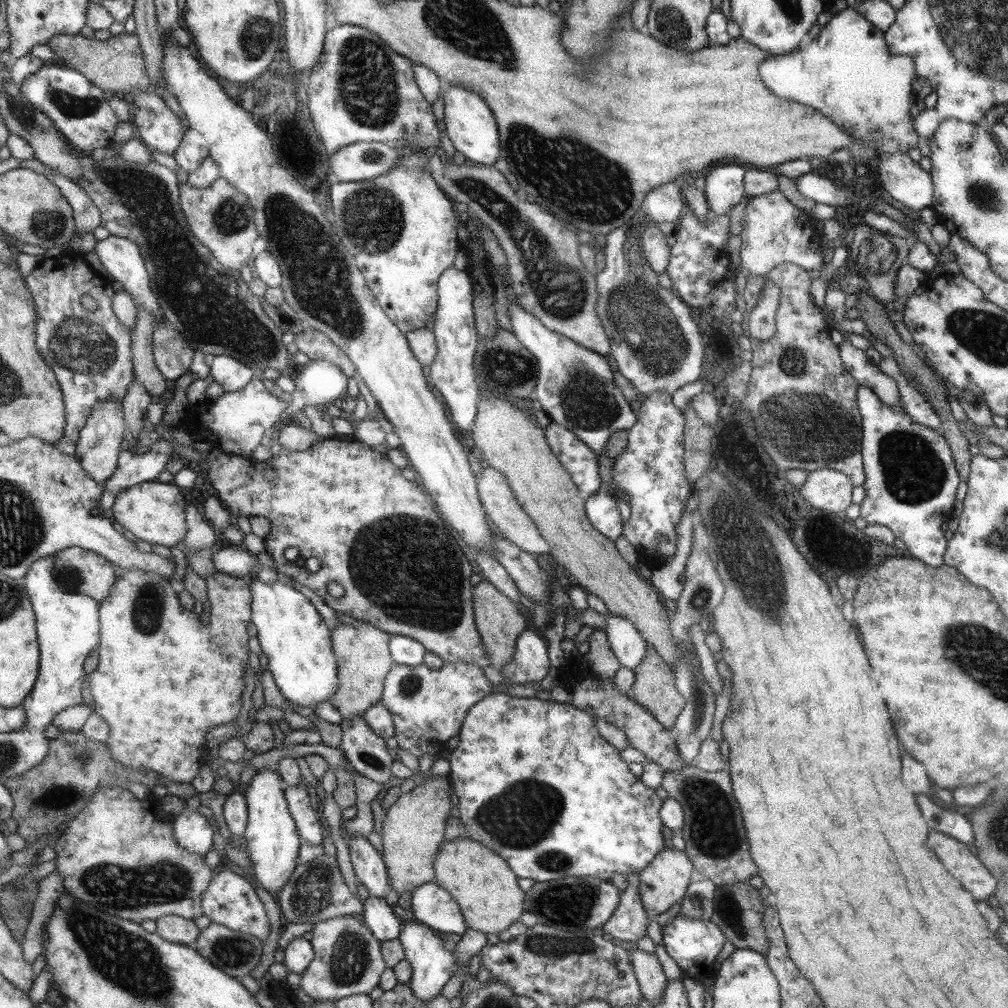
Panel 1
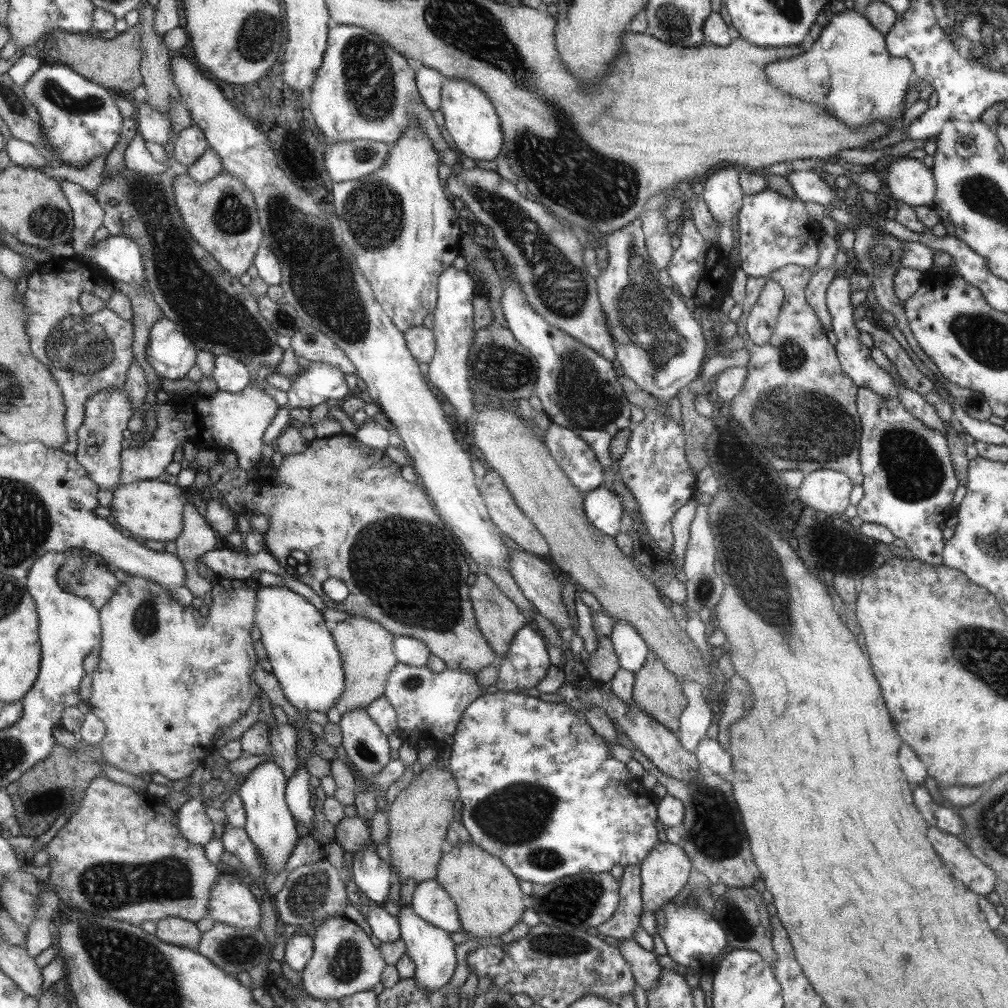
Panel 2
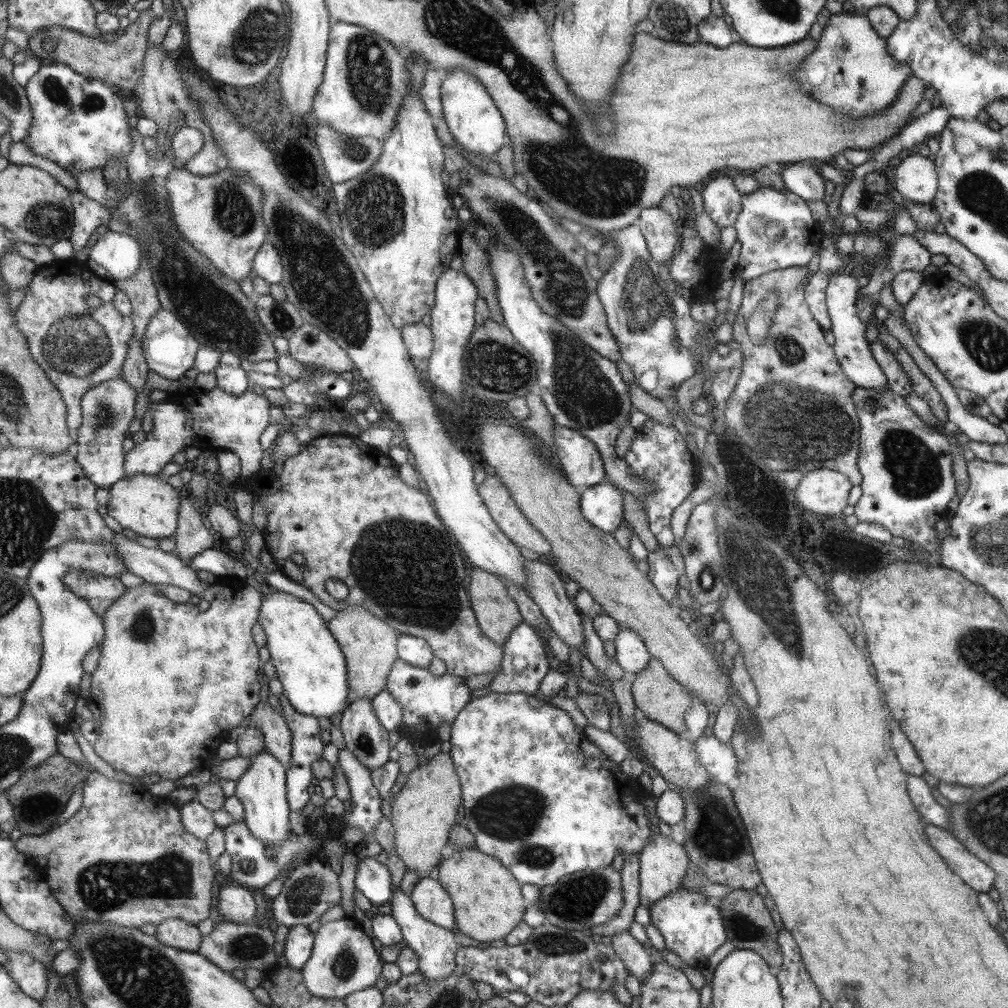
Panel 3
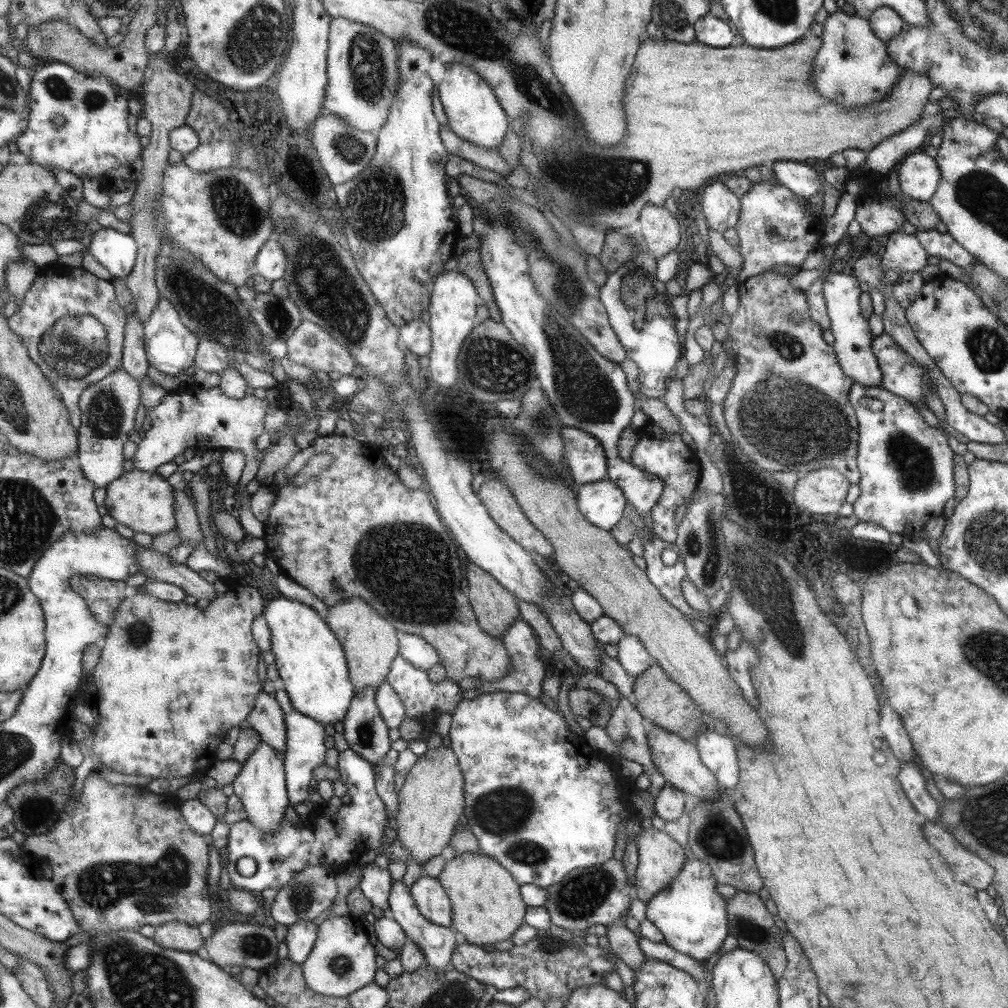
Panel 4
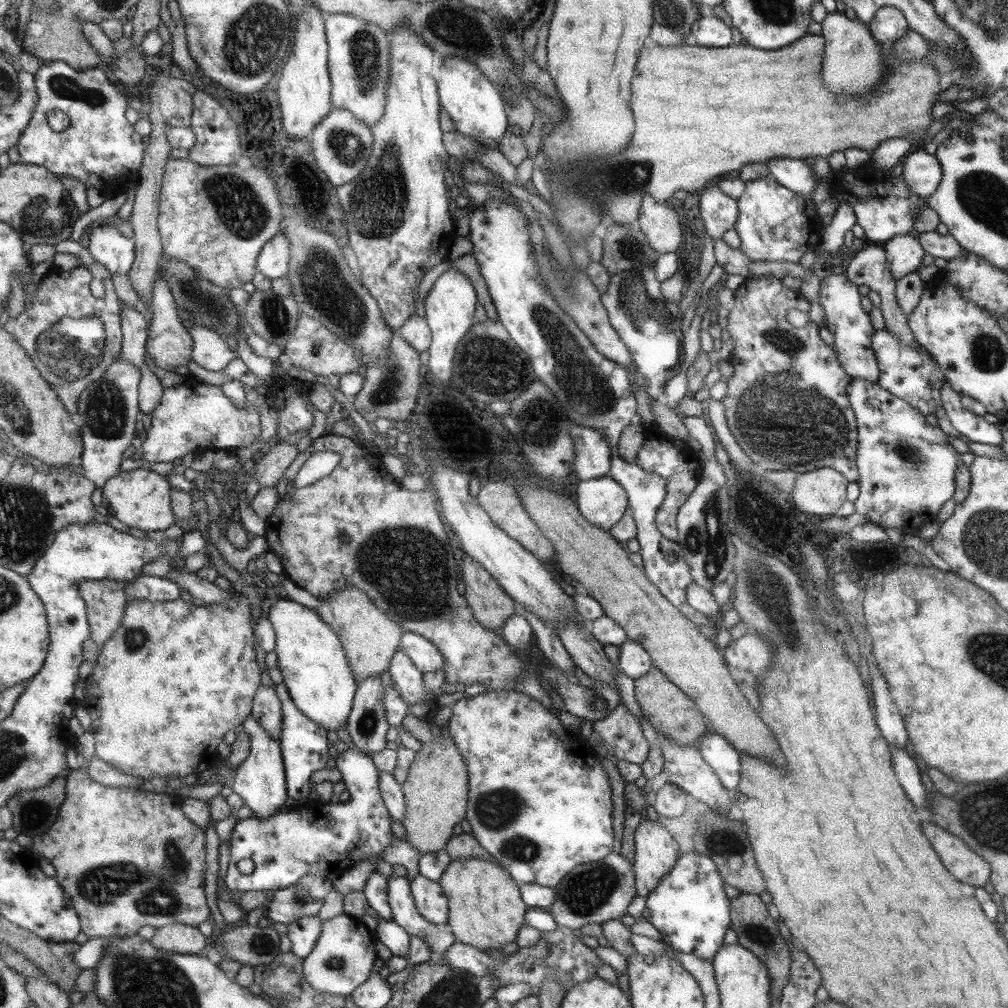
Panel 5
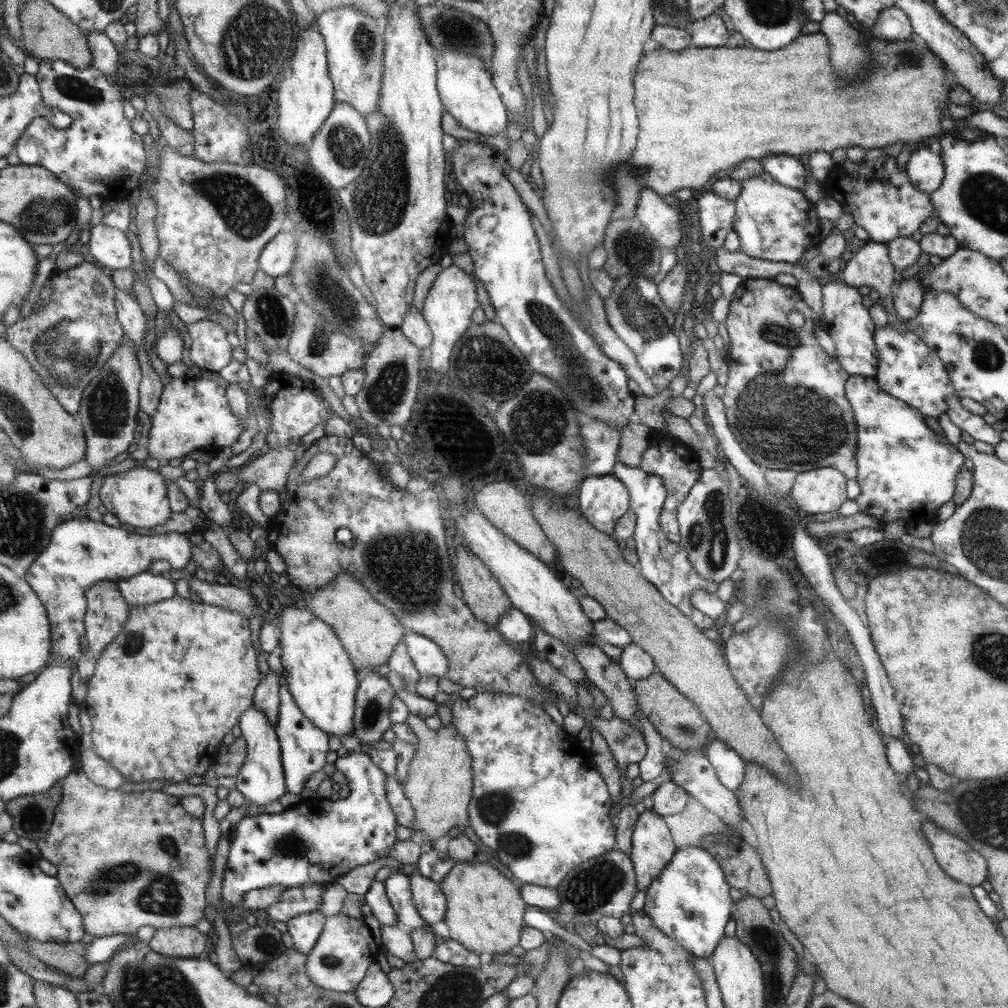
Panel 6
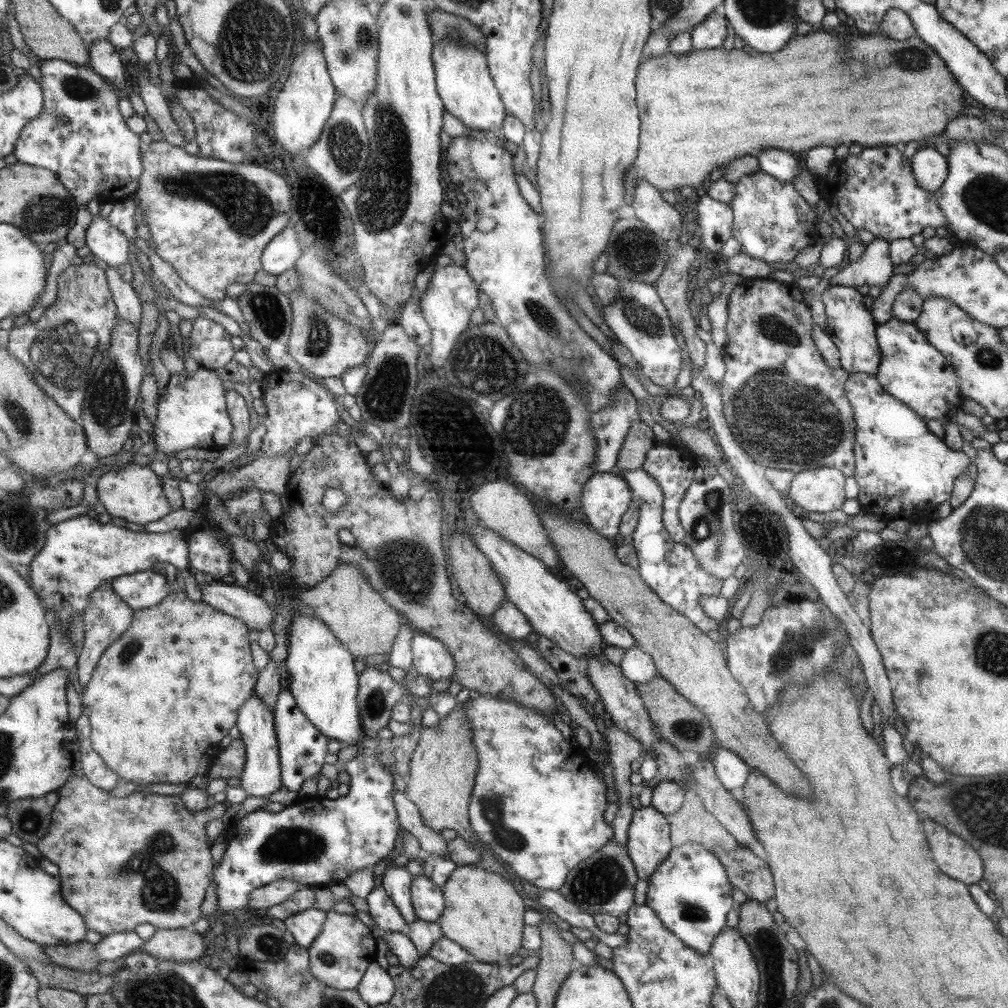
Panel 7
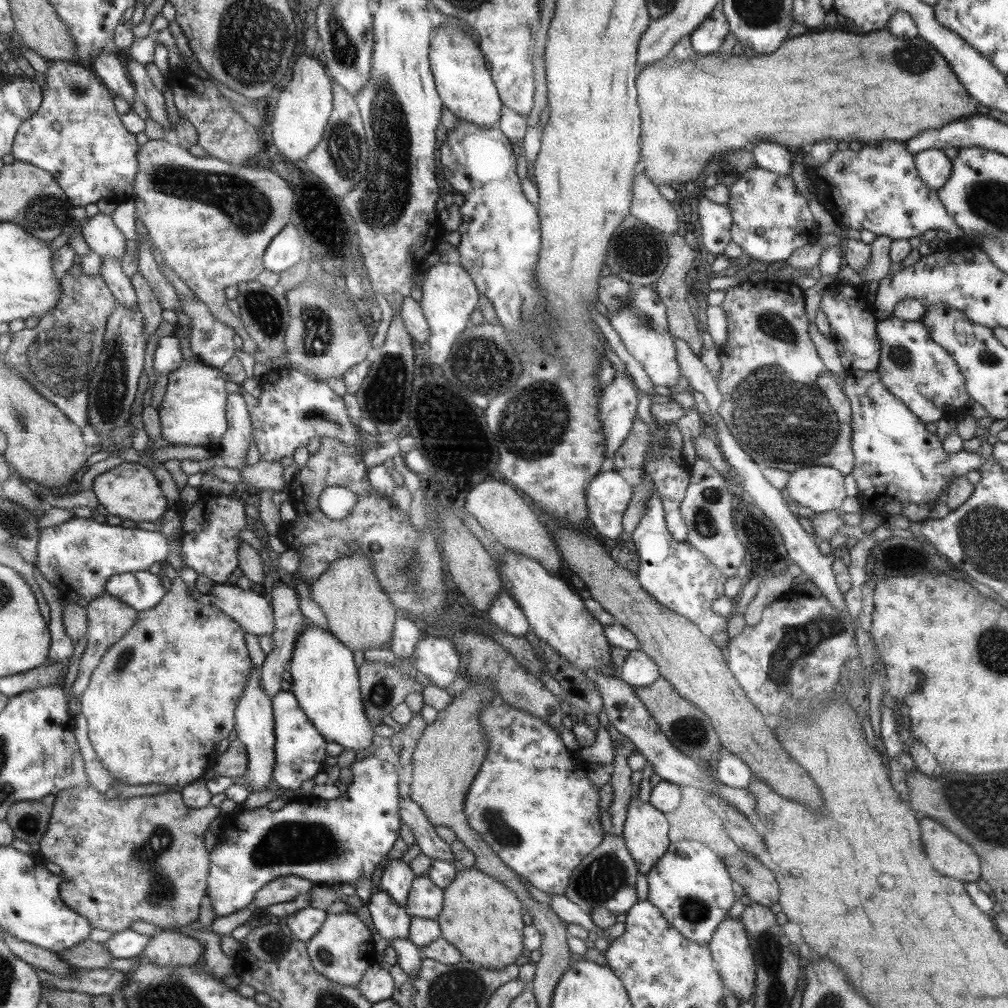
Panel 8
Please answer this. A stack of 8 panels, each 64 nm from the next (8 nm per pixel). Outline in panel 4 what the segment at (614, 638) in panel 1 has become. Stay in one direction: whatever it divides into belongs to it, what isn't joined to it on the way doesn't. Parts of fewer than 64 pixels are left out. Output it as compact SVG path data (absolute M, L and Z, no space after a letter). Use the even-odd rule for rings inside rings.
M624 635L616 643L616 659L623 667L625 673L632 679L641 675L649 666L656 663L644 650L644 646L638 639Z

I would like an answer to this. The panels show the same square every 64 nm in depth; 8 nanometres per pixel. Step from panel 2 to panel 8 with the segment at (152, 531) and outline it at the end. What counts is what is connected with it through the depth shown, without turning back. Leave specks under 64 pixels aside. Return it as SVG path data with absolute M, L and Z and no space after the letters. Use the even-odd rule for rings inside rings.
M123 462L116 467L96 476L93 481L93 492L95 492L99 503L113 516L120 519L138 522L155 522L168 506L159 490L157 478L147 476L139 470L139 464Z

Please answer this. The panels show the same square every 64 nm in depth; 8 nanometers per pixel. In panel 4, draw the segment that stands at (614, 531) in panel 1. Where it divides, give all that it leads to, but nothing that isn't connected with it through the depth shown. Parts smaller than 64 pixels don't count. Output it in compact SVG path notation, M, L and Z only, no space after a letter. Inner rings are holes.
M609 480L576 486L579 512L592 525L611 530L622 518L626 497L622 489Z

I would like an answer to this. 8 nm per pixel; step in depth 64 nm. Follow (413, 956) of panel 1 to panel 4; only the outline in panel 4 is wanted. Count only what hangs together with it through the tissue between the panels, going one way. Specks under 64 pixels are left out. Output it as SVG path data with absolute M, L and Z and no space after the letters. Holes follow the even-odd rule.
M391 882L388 908L390 917L399 924L405 936L407 936L407 941L411 940L423 952L427 968L431 968L433 972L445 972L445 970L451 968L451 952L454 952L456 946L452 928L440 927L439 925L431 924L431 921L425 920L425 917L418 911L418 907L410 895L410 889L401 882Z

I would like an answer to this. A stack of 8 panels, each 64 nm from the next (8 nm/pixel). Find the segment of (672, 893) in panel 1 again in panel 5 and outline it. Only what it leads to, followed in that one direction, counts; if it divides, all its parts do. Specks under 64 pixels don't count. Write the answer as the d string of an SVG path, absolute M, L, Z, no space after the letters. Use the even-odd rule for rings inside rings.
M647 817L635 828L634 847L635 888L645 898L671 872L681 852L667 829Z

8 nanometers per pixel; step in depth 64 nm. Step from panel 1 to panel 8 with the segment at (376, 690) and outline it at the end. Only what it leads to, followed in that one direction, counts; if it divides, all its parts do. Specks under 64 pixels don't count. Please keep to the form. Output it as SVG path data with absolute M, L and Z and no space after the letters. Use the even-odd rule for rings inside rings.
M363 554L333 560L323 575L309 585L311 600L319 606L328 630L351 652L389 648L397 614Z

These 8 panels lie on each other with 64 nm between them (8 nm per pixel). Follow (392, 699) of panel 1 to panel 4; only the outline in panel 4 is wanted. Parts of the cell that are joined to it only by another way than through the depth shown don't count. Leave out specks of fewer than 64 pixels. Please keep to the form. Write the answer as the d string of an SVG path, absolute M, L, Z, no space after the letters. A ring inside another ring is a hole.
M397 656L392 661L390 671L387 678L387 684L391 686L391 690L397 694L402 702L405 713L404 716L408 719L419 722L425 729L433 732L434 721L442 712L453 714L457 702L461 700L461 689L456 681L451 679L443 679L439 683L429 681L428 674L423 669L414 668L409 662L405 661L401 656Z

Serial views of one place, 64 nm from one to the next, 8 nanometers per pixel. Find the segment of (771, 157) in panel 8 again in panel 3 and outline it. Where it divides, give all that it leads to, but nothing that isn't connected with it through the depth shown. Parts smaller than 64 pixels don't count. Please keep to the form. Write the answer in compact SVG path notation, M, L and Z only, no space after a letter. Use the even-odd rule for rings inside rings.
M781 164L781 179L788 192L801 200L823 200L822 176L807 164Z

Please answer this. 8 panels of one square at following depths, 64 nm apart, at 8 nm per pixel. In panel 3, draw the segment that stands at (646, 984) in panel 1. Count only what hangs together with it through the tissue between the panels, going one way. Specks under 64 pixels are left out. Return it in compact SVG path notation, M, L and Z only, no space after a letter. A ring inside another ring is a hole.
M628 930L609 937L611 948L617 953L619 959L623 960L623 965L631 976L635 976L638 981L643 980L653 968L647 950L629 934Z

